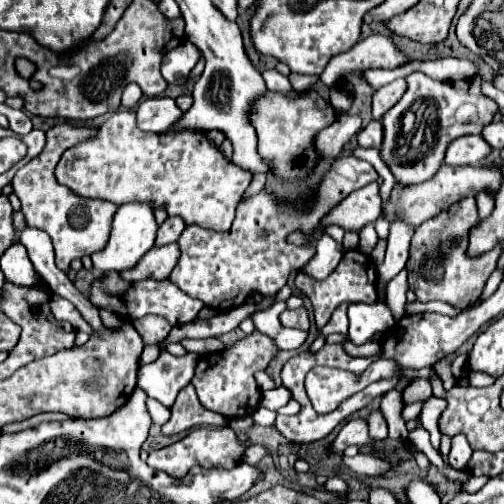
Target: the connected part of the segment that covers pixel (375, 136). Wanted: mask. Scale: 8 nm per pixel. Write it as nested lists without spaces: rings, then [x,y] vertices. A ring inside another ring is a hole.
[[[372,120],[366,128],[358,132],[358,144],[364,148],[380,148],[382,138],[384,138],[384,128],[376,120]]]

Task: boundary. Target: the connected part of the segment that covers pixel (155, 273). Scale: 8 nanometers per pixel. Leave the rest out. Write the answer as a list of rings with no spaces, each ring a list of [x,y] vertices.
[[[166,244],[160,248],[152,248],[152,252],[148,252],[148,256],[144,256],[144,260],[140,260],[140,264],[136,264],[136,268],[132,268],[128,272],[120,272],[120,278],[128,280],[128,282],[140,282],[146,278],[166,280],[170,276],[172,268],[176,266],[178,256],[180,256],[178,244]]]

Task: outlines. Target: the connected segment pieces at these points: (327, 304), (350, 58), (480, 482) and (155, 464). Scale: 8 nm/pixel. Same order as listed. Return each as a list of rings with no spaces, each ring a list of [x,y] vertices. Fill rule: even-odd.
[[[348,250],[344,252],[338,268],[322,282],[314,282],[310,276],[298,272],[296,274],[296,280],[294,280],[294,286],[310,298],[312,302],[312,310],[314,310],[314,320],[316,320],[316,328],[322,330],[322,326],[330,320],[332,312],[342,304],[342,302],[348,302],[348,304],[354,304],[354,302],[364,302],[364,304],[372,304],[378,300],[378,294],[376,294],[376,264],[372,262],[372,258],[364,252],[358,252],[358,250]]]
[[[372,34],[368,38],[362,38],[354,48],[350,48],[344,54],[334,56],[326,70],[320,74],[320,80],[326,86],[334,86],[338,80],[346,78],[350,72],[355,70],[370,69],[394,69],[402,64],[412,62],[404,50],[400,50],[390,36],[384,34]]]
[[[471,476],[467,482],[462,484],[461,491],[465,491],[468,493],[477,492],[486,484],[486,482],[488,482],[488,480],[488,476]]]
[[[224,426],[224,428],[194,428],[186,438],[178,440],[176,444],[170,444],[166,448],[150,452],[146,462],[152,468],[164,470],[172,478],[180,478],[180,476],[186,476],[192,466],[202,466],[202,468],[234,468],[234,464],[238,464],[242,460],[244,450],[248,446],[250,446],[250,442],[246,446],[238,444],[238,440],[234,436],[234,430],[230,426]]]

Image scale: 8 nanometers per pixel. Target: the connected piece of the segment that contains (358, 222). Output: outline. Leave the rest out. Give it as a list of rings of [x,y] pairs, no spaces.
[[[370,182],[360,190],[348,194],[342,202],[338,202],[322,220],[320,228],[328,224],[336,224],[344,230],[358,232],[364,224],[374,222],[382,212],[382,198],[378,182]]]

